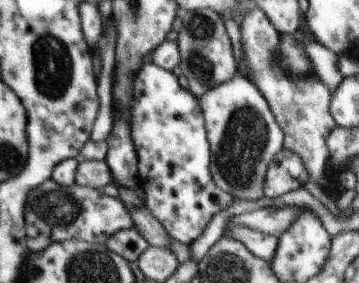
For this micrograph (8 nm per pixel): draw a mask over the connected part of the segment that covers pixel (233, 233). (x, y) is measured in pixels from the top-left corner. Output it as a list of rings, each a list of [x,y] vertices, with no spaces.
[[[246,226],[228,227],[227,229],[229,231],[228,237],[242,242],[254,256],[258,256],[258,258],[262,258],[262,260],[266,260],[268,263],[274,258],[279,242],[279,239],[275,236],[246,228]]]

